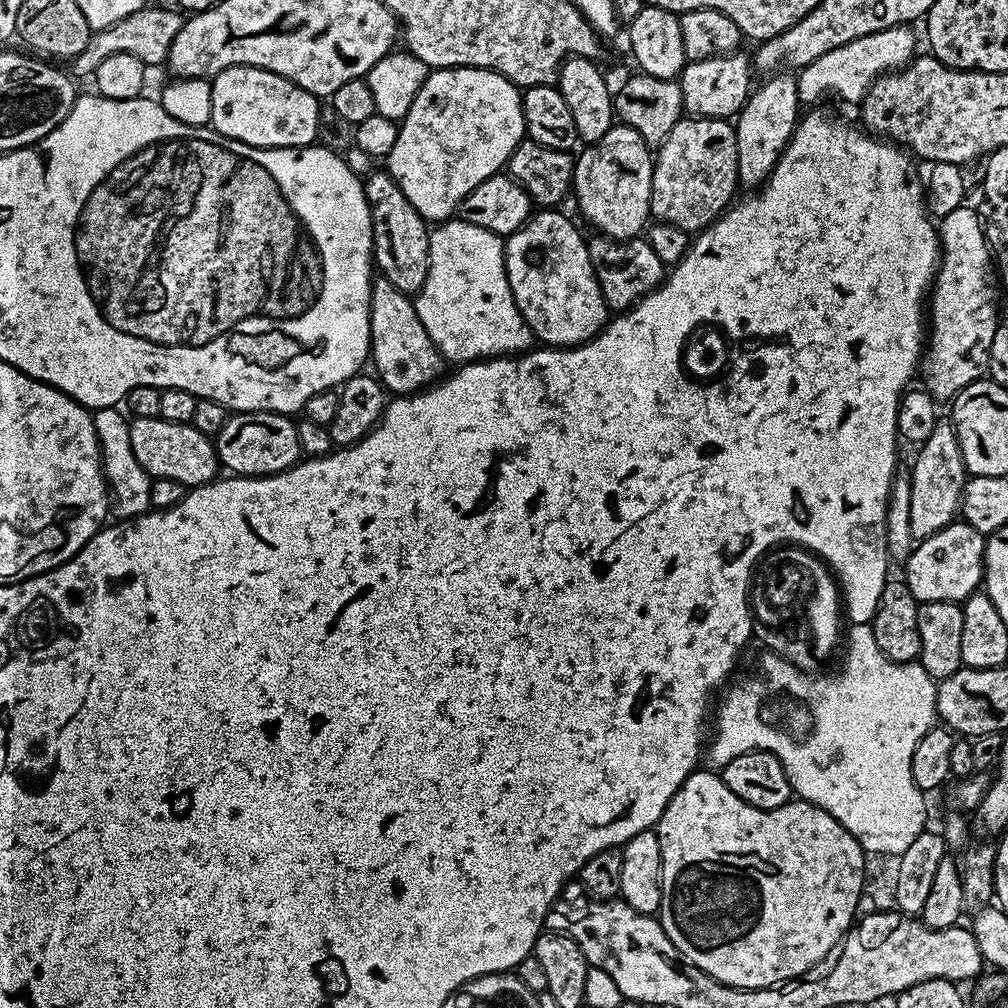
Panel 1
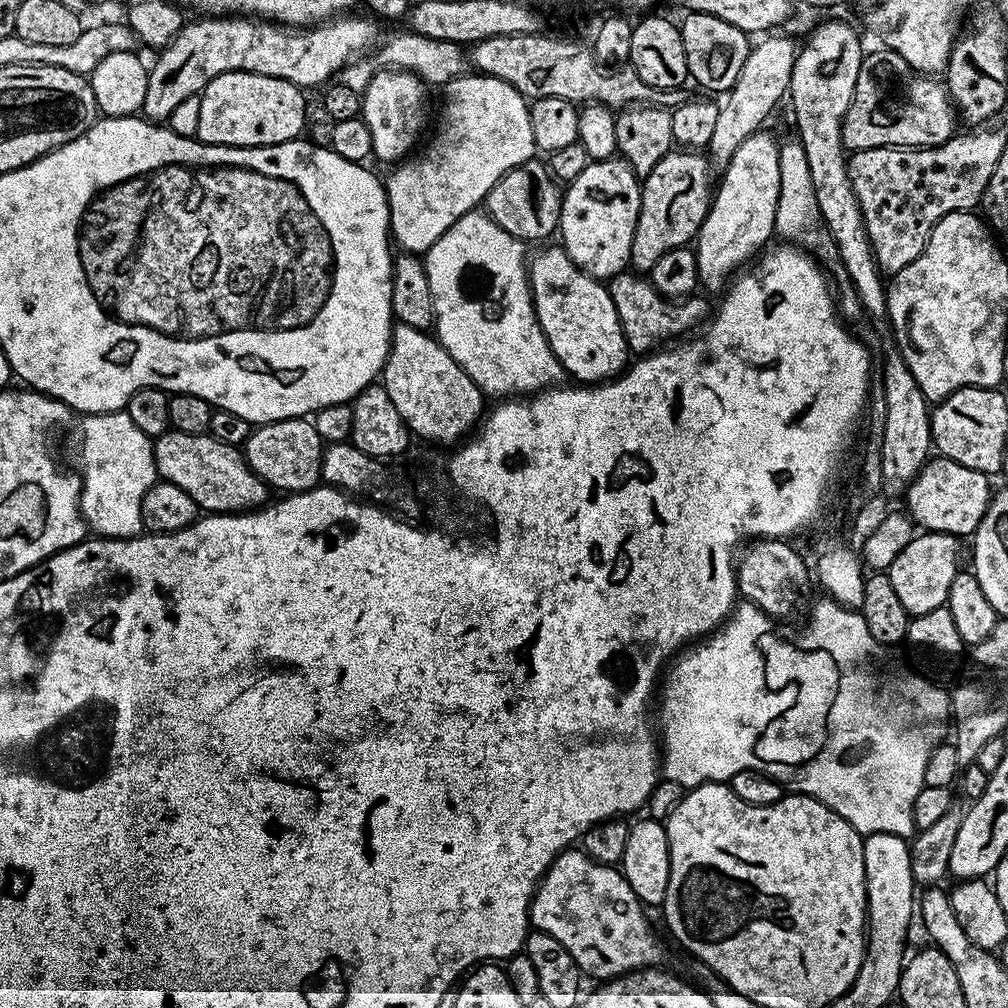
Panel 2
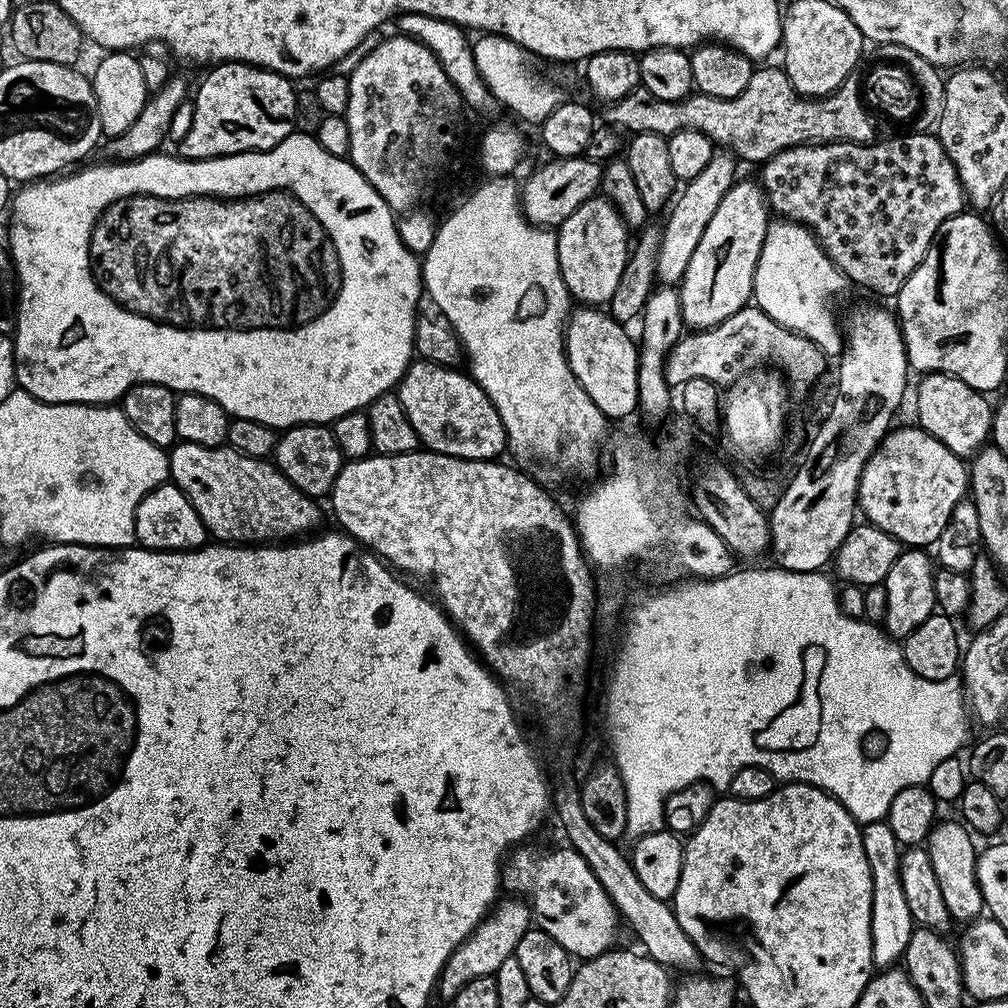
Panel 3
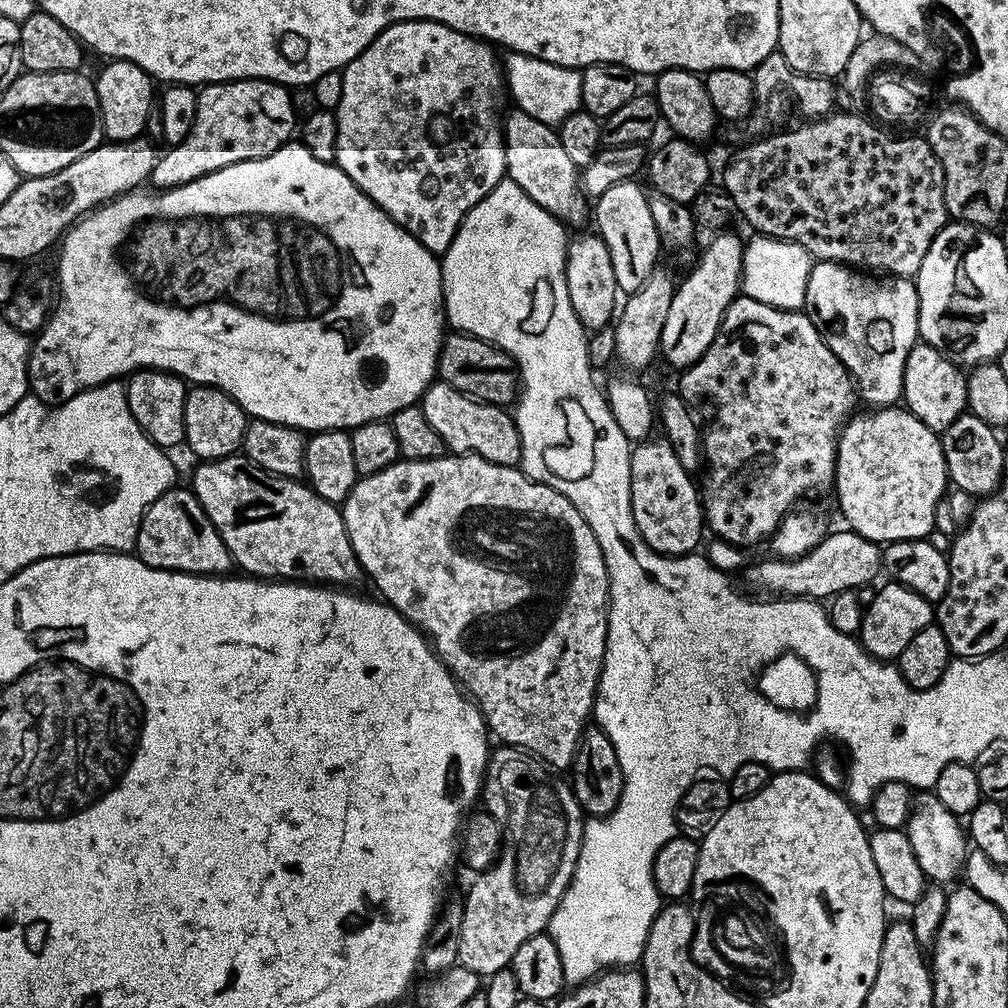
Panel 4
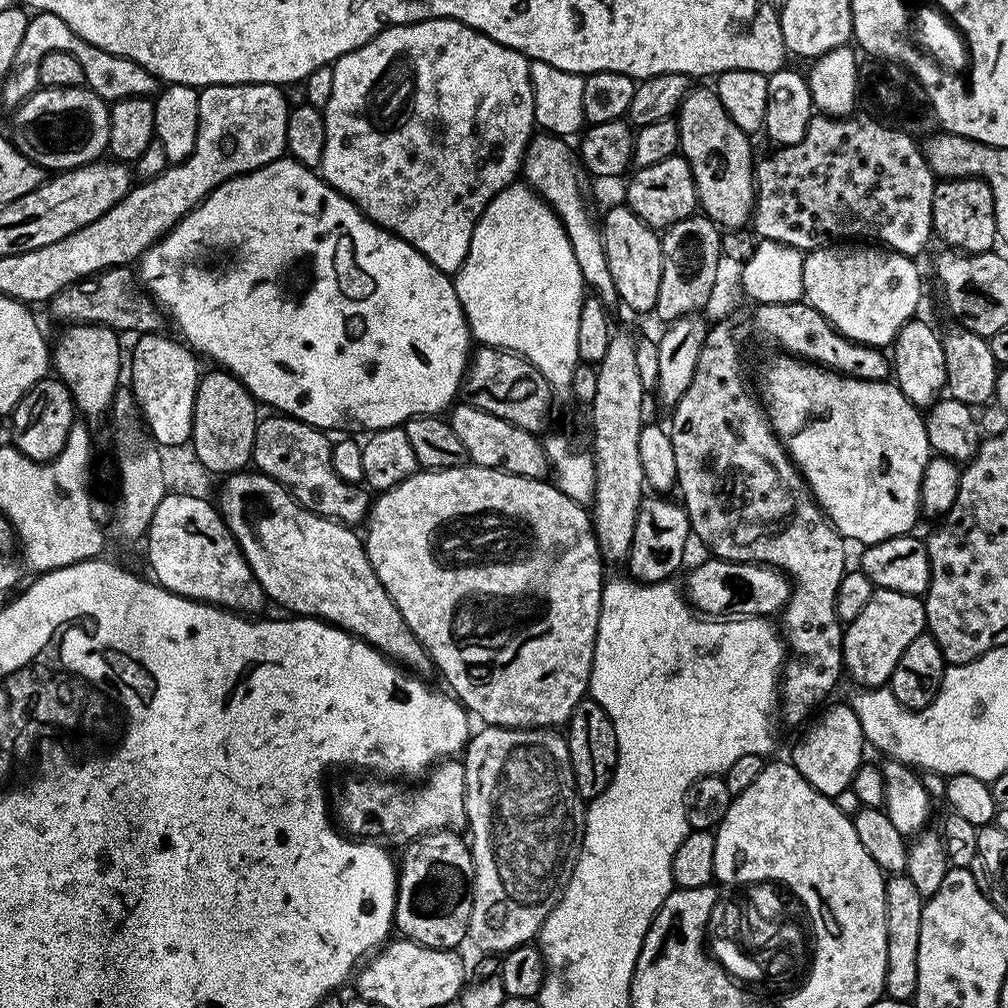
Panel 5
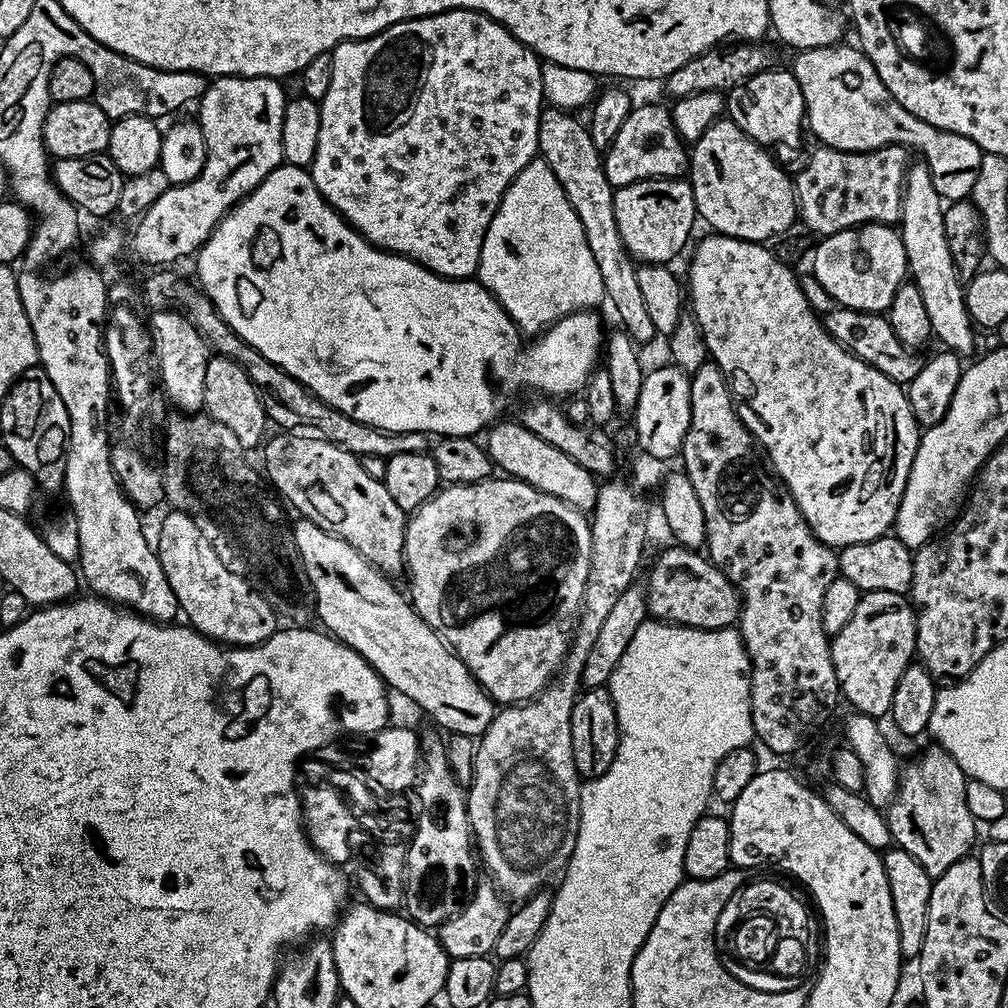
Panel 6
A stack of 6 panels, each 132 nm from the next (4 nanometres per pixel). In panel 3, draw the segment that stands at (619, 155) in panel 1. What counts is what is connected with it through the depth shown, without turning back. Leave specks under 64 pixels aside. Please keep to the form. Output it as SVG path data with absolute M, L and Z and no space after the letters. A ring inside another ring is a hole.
M603 196L588 199L557 229L559 270L569 295L584 306L607 305L618 285L630 251L630 230Z

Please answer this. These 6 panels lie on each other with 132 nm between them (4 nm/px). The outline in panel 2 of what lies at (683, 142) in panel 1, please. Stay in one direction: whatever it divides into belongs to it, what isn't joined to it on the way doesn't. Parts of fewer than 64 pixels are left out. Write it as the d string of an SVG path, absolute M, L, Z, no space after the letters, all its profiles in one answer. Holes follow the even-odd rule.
M673 150L641 181L641 206L632 238L629 265L640 274L649 273L667 250L685 247L699 235L714 192L712 164L694 150Z

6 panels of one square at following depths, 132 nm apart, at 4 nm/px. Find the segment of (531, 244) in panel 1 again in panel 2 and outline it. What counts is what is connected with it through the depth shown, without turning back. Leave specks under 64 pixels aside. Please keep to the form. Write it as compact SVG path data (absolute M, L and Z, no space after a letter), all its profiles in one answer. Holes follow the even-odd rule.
M560 246L542 249L533 260L531 257L527 270L528 285L532 287L532 305L542 326L542 334L546 334L550 350L554 350L565 373L573 376L576 382L607 382L625 371L630 360L628 343L618 322L618 310L614 310L614 298L610 298L607 287L578 267Z

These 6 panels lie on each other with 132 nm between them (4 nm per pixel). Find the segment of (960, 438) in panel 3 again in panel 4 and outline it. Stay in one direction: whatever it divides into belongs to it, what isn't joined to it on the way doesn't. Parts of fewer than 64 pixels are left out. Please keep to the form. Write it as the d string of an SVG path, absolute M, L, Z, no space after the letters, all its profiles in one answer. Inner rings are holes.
M918 342L906 358L902 400L907 411L913 412L931 432L943 434L946 426L950 426L954 418L965 415L968 407L965 373L948 357L934 350L934 346Z

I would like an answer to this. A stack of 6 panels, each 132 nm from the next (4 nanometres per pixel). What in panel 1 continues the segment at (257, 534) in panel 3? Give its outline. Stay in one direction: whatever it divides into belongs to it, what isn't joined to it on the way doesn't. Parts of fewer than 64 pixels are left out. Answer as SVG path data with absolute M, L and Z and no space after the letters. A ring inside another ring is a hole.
M135 418L132 425L127 425L130 434L130 446L134 450L134 458L148 471L148 475L162 480L173 480L185 486L209 484L217 479L218 461L215 443L203 436L191 424L175 424L154 418Z

